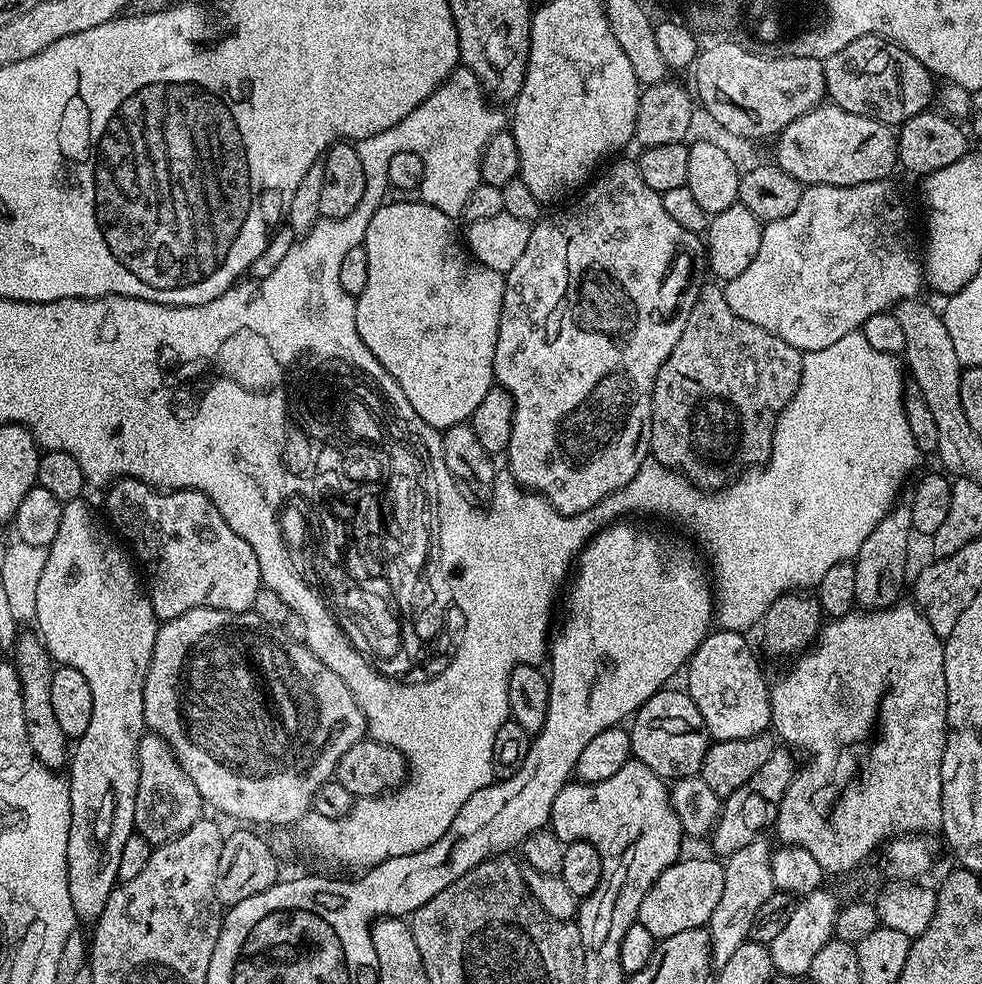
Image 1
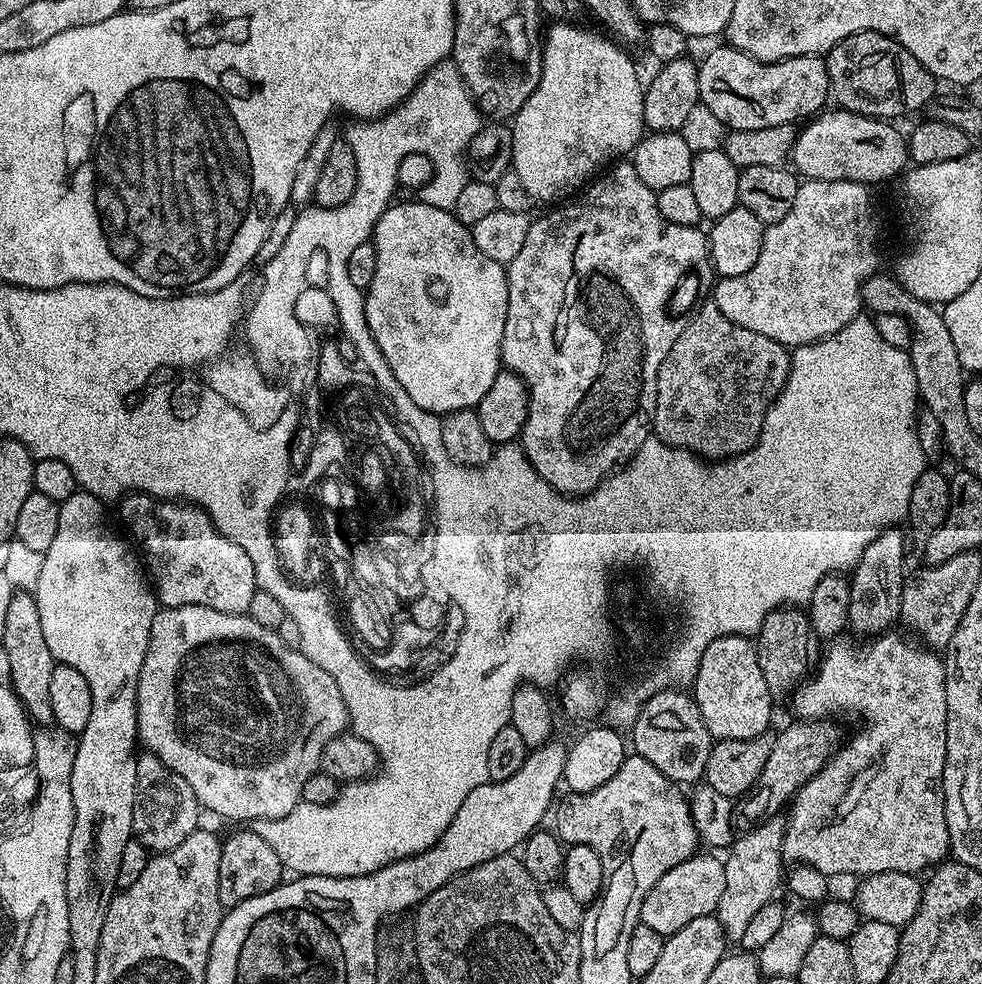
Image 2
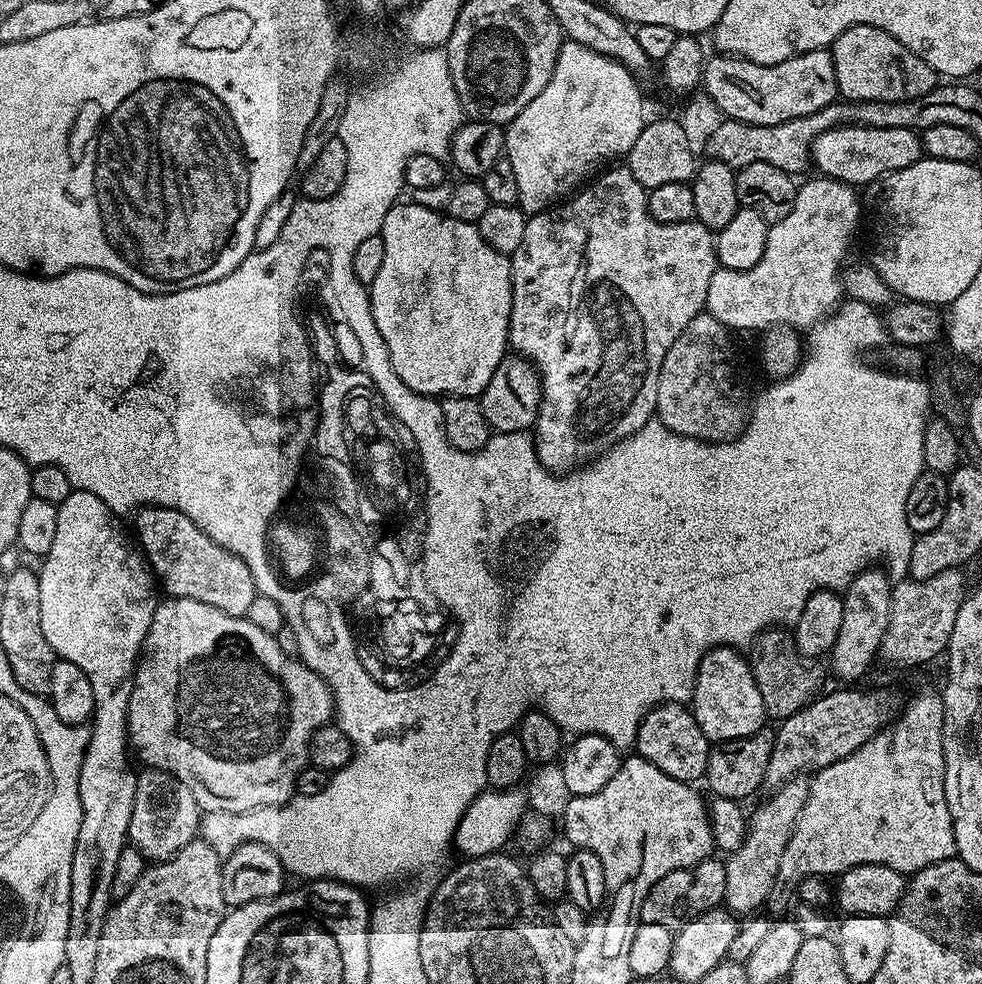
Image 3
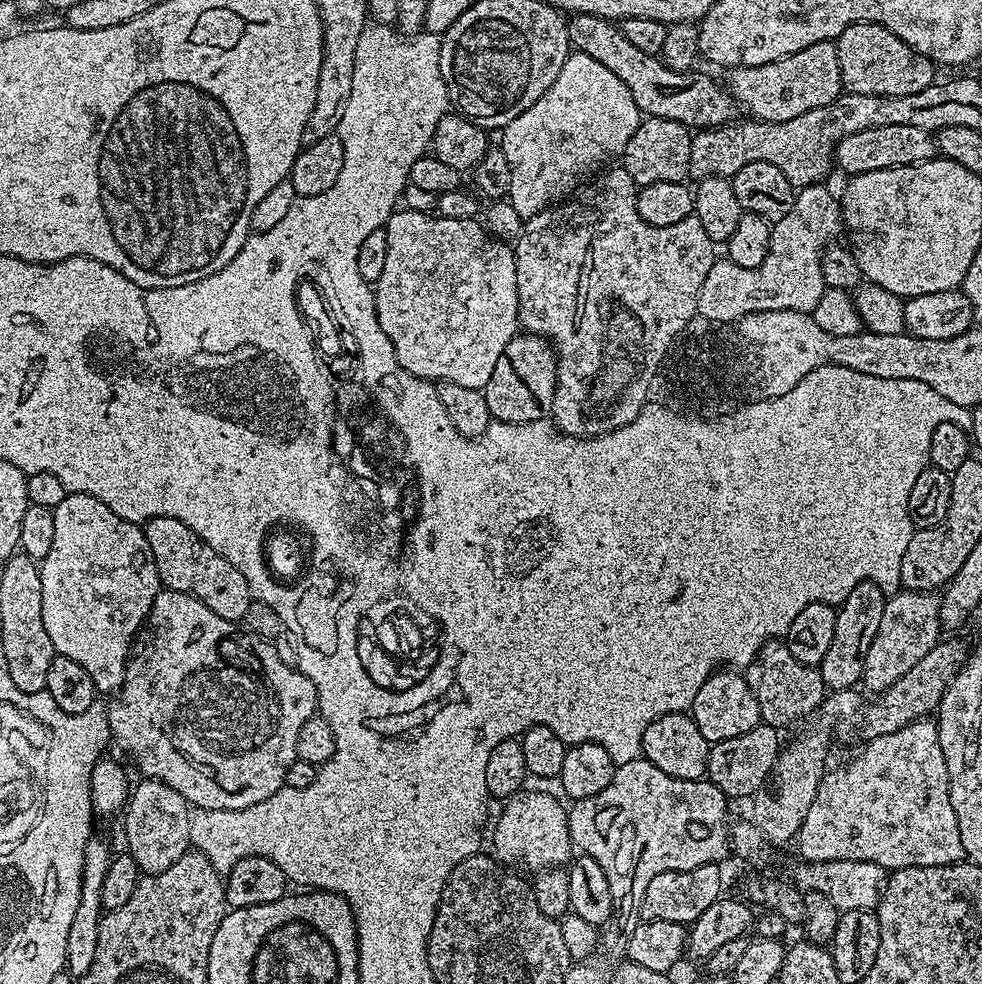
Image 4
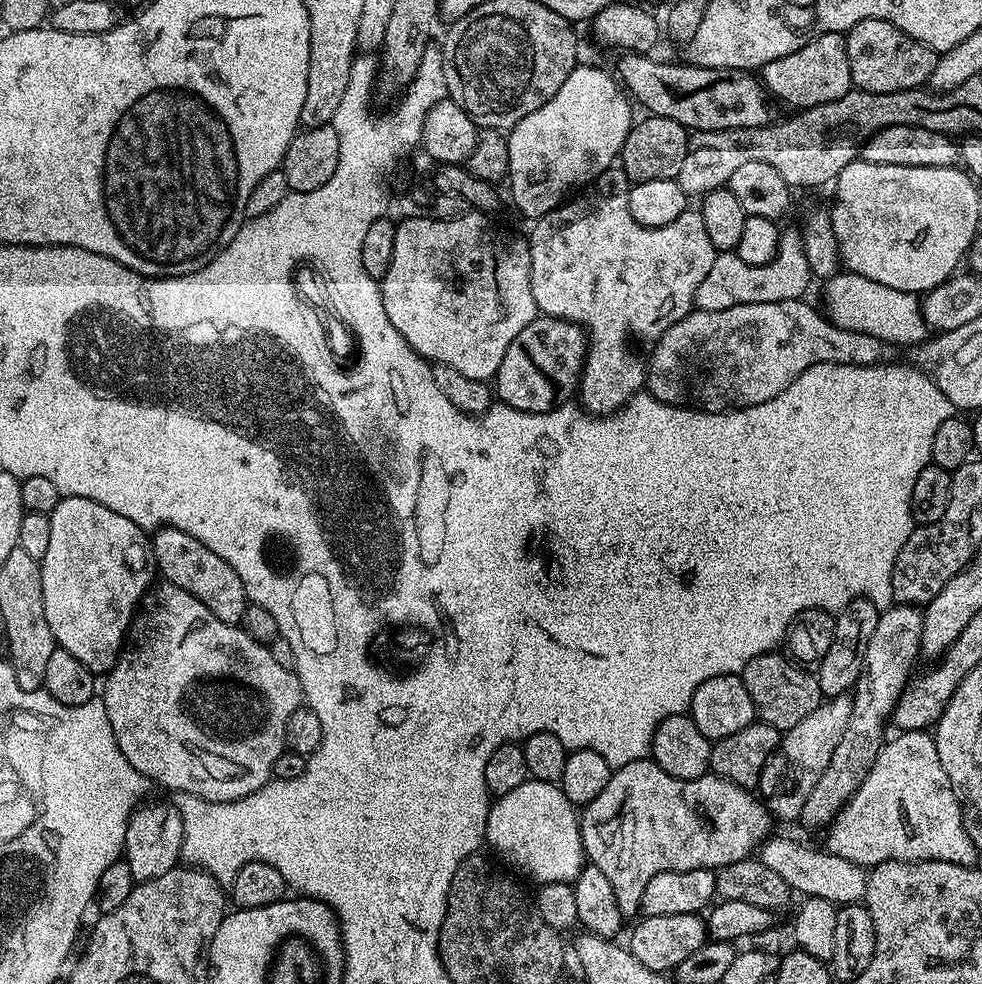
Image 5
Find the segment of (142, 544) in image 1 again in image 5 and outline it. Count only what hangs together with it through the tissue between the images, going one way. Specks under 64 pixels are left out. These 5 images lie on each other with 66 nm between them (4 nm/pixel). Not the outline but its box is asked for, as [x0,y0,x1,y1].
[151,528,250,625]

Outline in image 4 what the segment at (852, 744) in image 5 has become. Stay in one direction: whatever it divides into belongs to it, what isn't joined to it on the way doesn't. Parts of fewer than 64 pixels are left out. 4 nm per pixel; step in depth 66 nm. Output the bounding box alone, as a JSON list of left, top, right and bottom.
[863,590,941,694]

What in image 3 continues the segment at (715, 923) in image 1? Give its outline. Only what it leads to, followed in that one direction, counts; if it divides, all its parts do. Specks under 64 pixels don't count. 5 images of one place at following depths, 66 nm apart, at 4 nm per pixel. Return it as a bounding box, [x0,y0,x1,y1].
[724,778,809,914]

